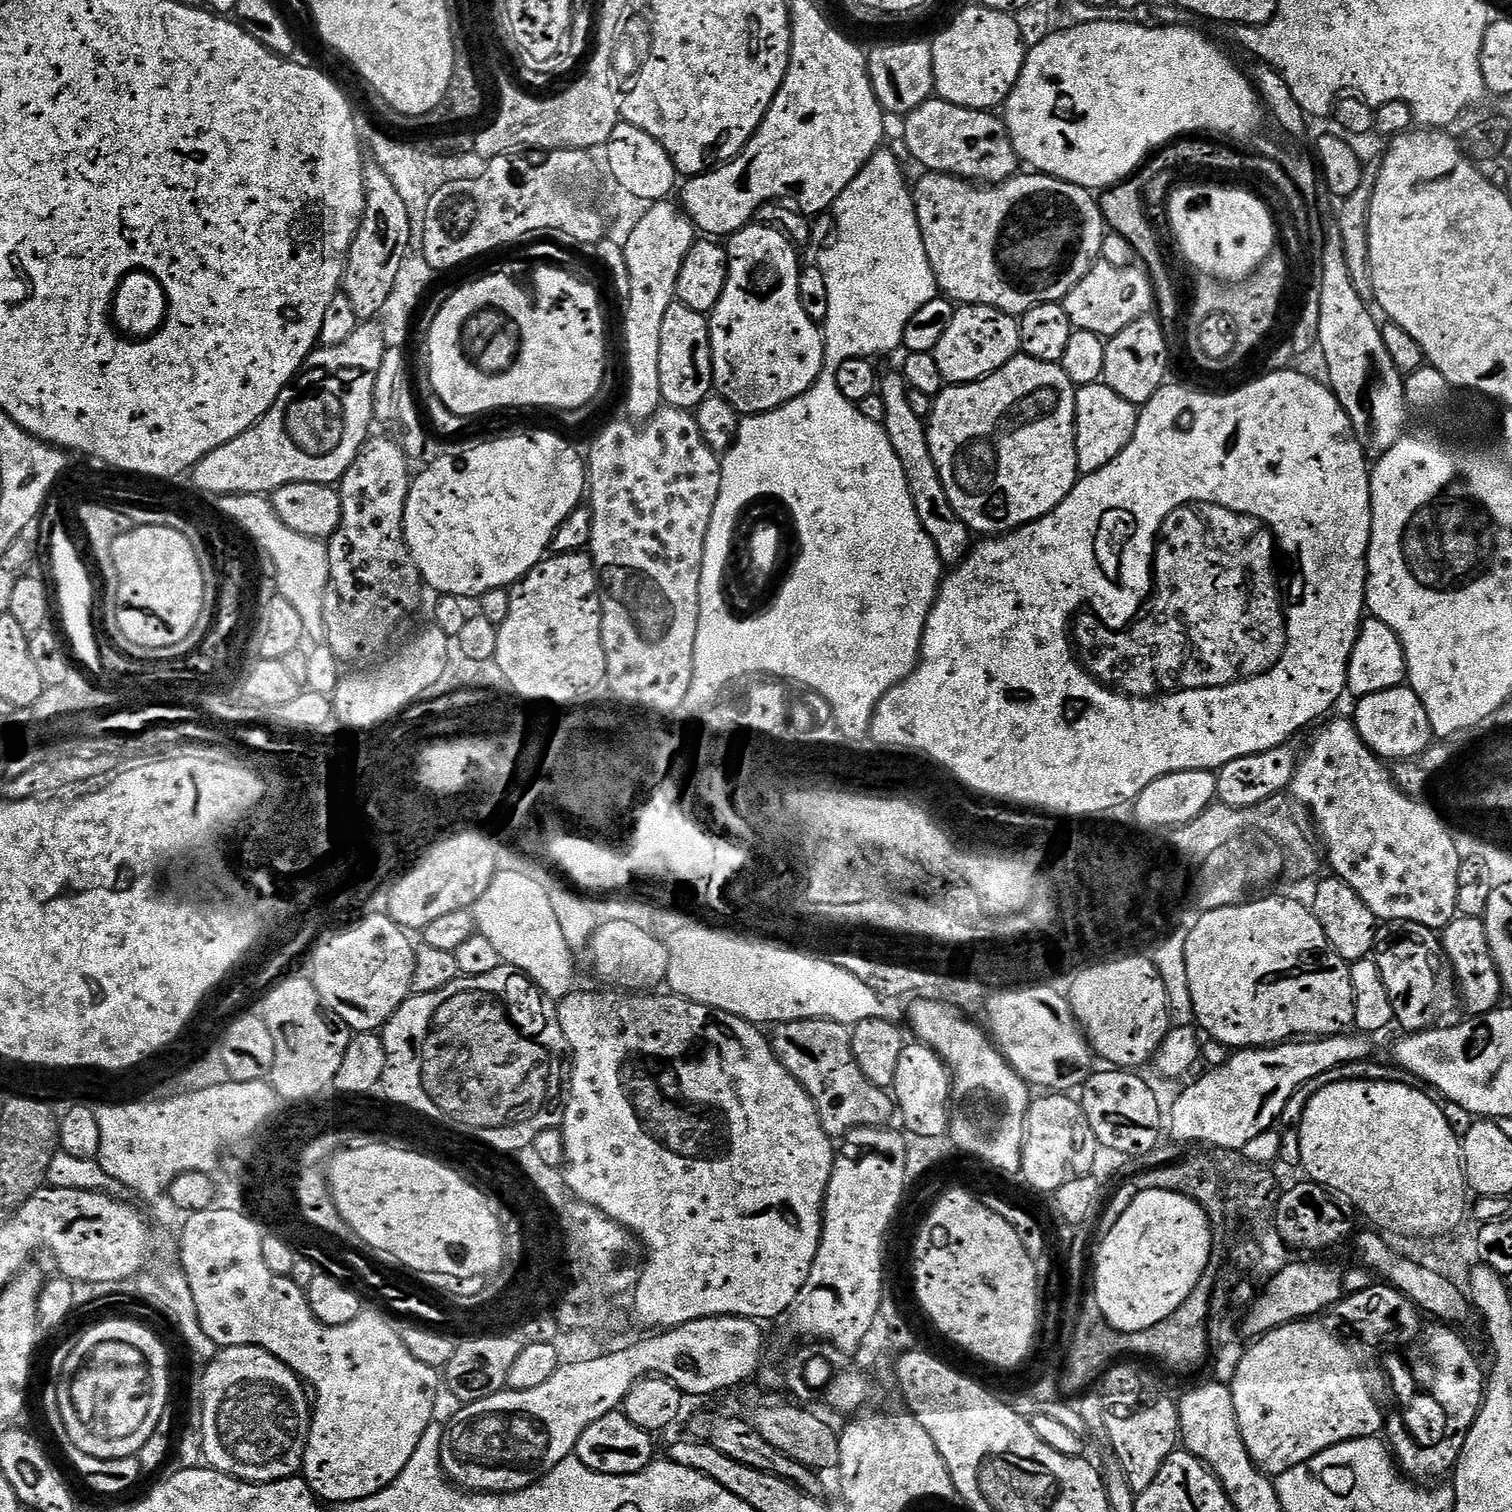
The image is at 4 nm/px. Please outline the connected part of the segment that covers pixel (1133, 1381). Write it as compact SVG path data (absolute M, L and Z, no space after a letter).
M1117 1362L1104 1373L1102 1377L1102 1395L1104 1398L1104 1421L1106 1422L1107 1443L1112 1443L1115 1463L1122 1466L1126 1478L1130 1482L1132 1491L1139 1494L1158 1478L1158 1470L1170 1458L1172 1452L1177 1451L1180 1444L1180 1410L1177 1397L1171 1396L1154 1377L1140 1368L1135 1368L1132 1362Z

